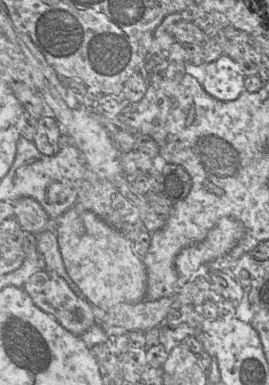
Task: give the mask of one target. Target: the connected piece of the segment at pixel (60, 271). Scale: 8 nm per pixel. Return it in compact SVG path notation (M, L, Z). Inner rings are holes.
M48 228L39 234L35 234L37 238L37 250L40 252L46 262L46 269L50 270L62 277L70 287L70 289L81 297L81 292L75 283L69 277L63 259L60 253L57 235L53 228Z

